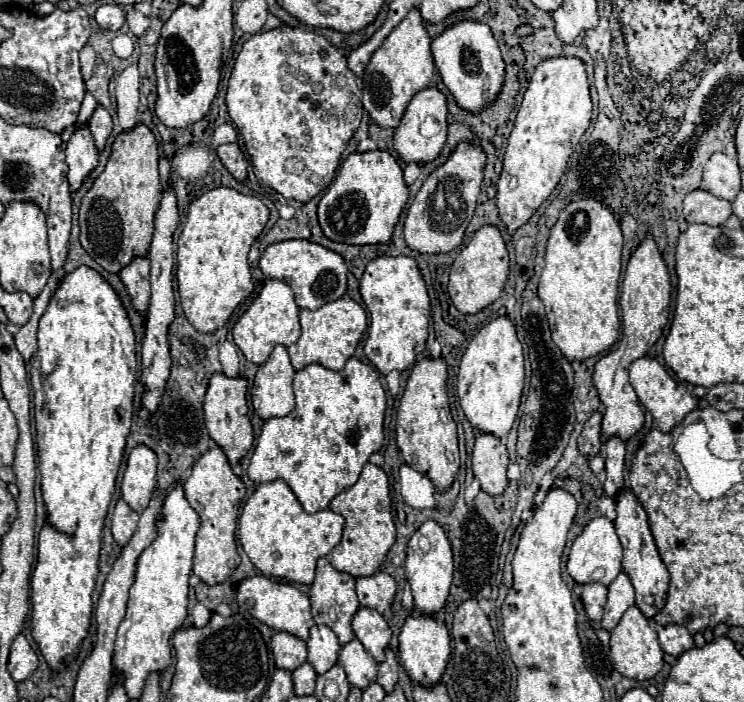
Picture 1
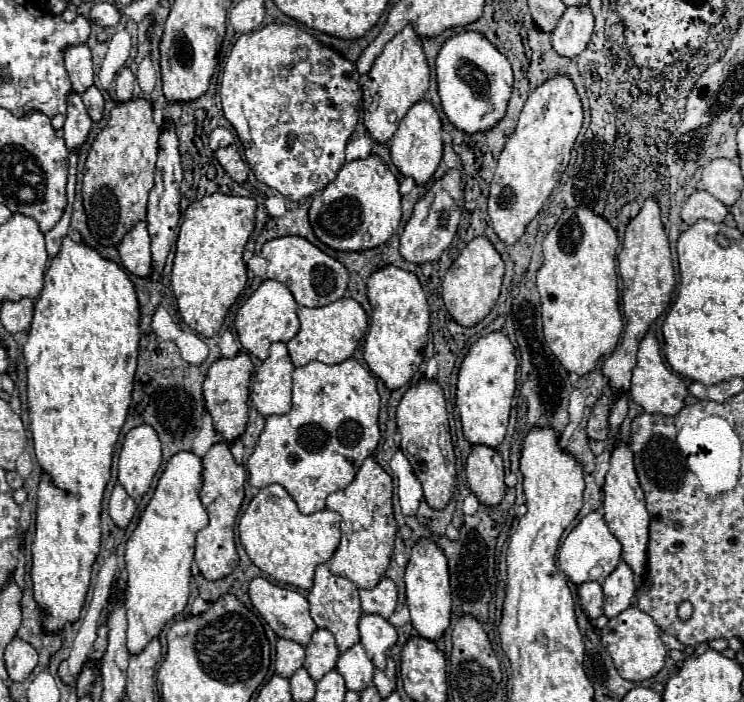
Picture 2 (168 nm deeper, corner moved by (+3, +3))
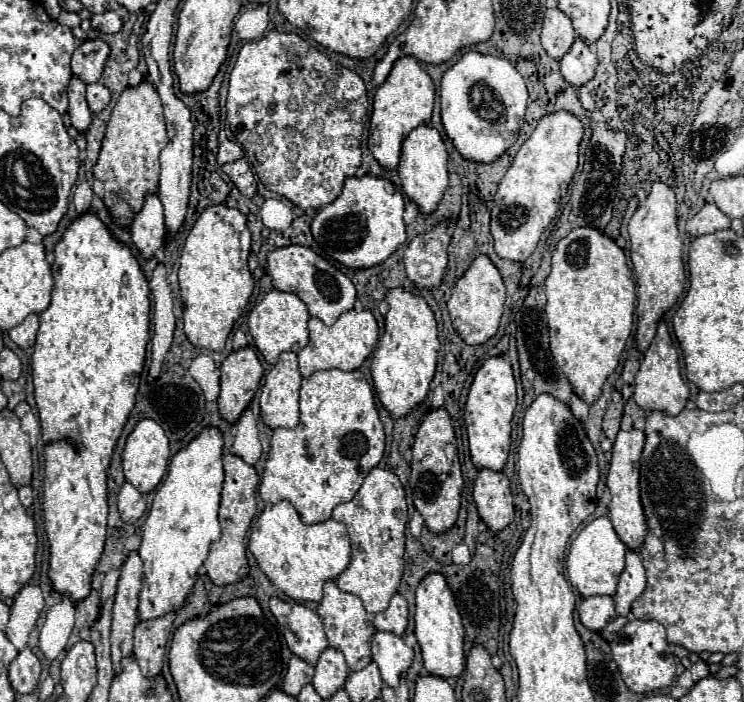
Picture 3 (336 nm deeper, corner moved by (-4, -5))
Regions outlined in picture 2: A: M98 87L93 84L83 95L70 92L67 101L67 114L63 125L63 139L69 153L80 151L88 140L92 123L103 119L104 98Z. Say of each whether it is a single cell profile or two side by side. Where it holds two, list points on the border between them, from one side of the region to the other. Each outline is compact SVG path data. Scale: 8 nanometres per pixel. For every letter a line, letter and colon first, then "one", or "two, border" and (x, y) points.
A: two, border (80, 95), (86, 109), (92, 122)

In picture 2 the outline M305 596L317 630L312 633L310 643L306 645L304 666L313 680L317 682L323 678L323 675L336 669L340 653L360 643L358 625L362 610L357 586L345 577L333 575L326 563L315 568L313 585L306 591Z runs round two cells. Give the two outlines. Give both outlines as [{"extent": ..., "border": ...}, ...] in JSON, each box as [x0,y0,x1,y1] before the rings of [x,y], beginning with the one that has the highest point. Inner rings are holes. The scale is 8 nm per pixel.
[{"extent":[305,563,362,653],"border":[[[323,563],[315,568],[313,585],[306,591],[305,596],[308,600],[311,618],[315,625],[319,629],[327,629],[327,631],[333,633],[336,647],[339,648],[340,653],[360,643],[358,625],[362,616],[362,610],[358,588],[354,583],[349,581],[349,579],[345,579],[345,577],[333,575],[329,566]]]},{"extent":[305,628,339,682],"border":[[[317,628],[312,633],[310,643],[306,645],[305,669],[315,682],[320,681],[323,675],[332,669],[336,669],[339,654],[333,633],[327,629]]]}]

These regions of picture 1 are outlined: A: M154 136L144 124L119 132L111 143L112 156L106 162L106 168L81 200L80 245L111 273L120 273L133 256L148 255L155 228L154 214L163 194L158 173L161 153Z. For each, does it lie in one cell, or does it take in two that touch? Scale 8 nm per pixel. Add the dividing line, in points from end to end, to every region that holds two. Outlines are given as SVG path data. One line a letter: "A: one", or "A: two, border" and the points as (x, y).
A: one

